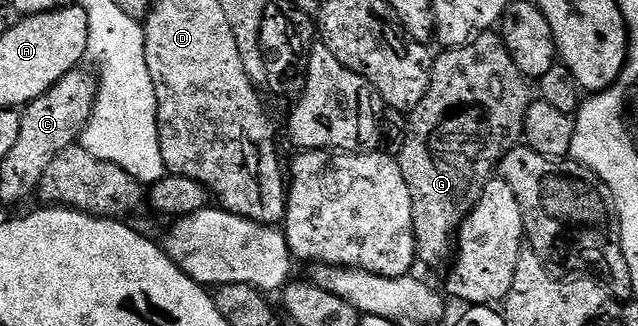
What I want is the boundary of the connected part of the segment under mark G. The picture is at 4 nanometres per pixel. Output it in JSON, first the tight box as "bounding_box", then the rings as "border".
{"bounding_box":[399,33,531,264],"border":[[[482,33],[473,36],[470,43],[465,43],[462,47],[451,47],[440,52],[433,61],[433,76],[431,85],[427,89],[427,97],[419,101],[419,105],[411,112],[407,119],[405,128],[405,144],[399,152],[399,162],[403,169],[403,181],[407,181],[407,189],[411,189],[411,205],[413,206],[413,228],[415,229],[415,241],[417,242],[417,257],[423,264],[441,263],[445,259],[445,254],[450,254],[451,244],[454,242],[457,229],[462,221],[475,209],[475,205],[483,197],[483,189],[488,185],[489,180],[494,178],[498,170],[501,158],[505,156],[512,147],[518,146],[522,142],[525,134],[525,118],[527,109],[531,102],[529,96],[530,80],[526,79],[523,73],[511,61],[511,53],[507,53],[507,45],[501,40],[500,34]]]}

